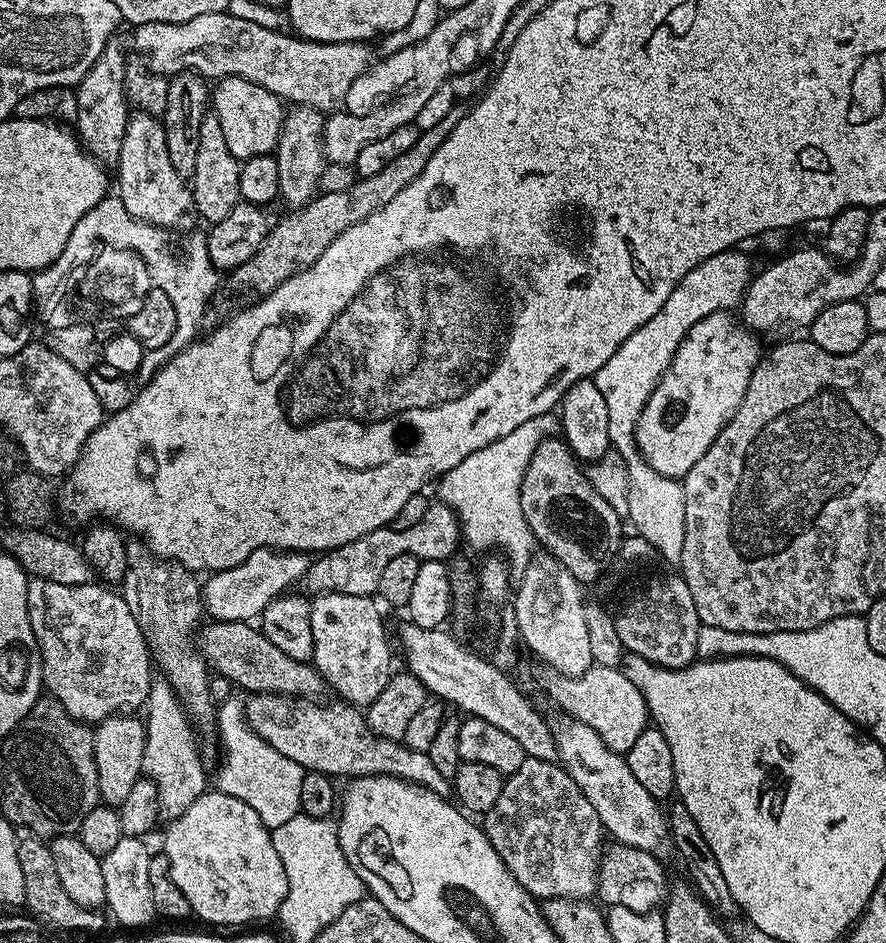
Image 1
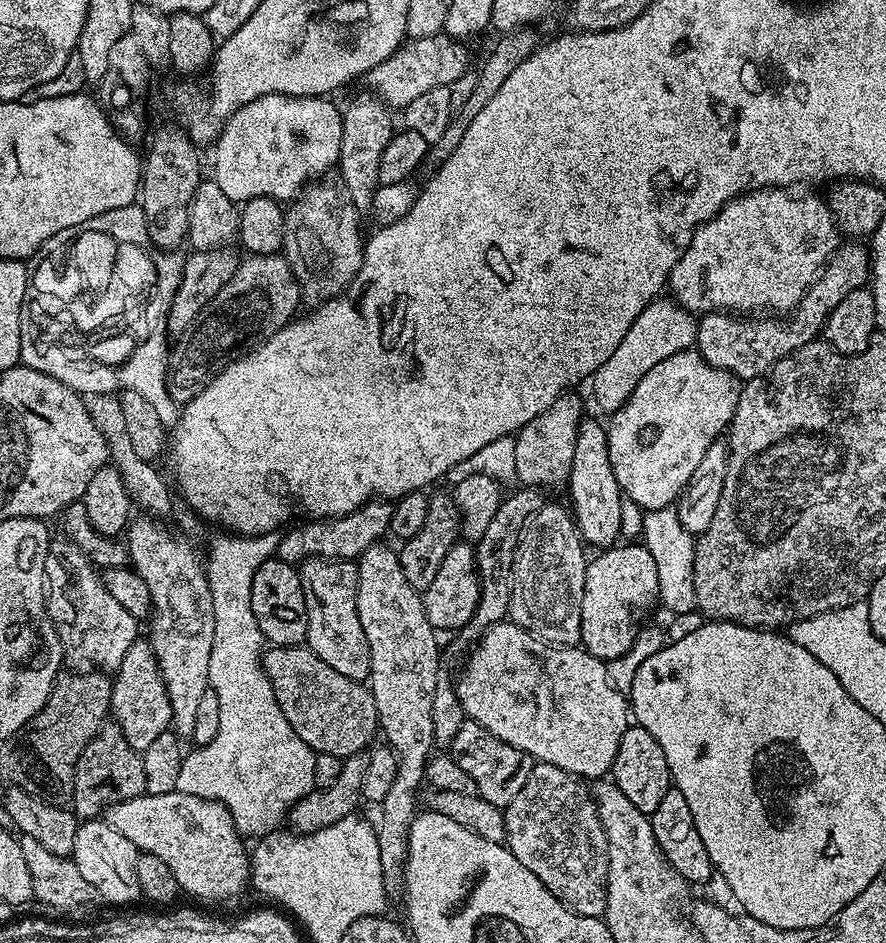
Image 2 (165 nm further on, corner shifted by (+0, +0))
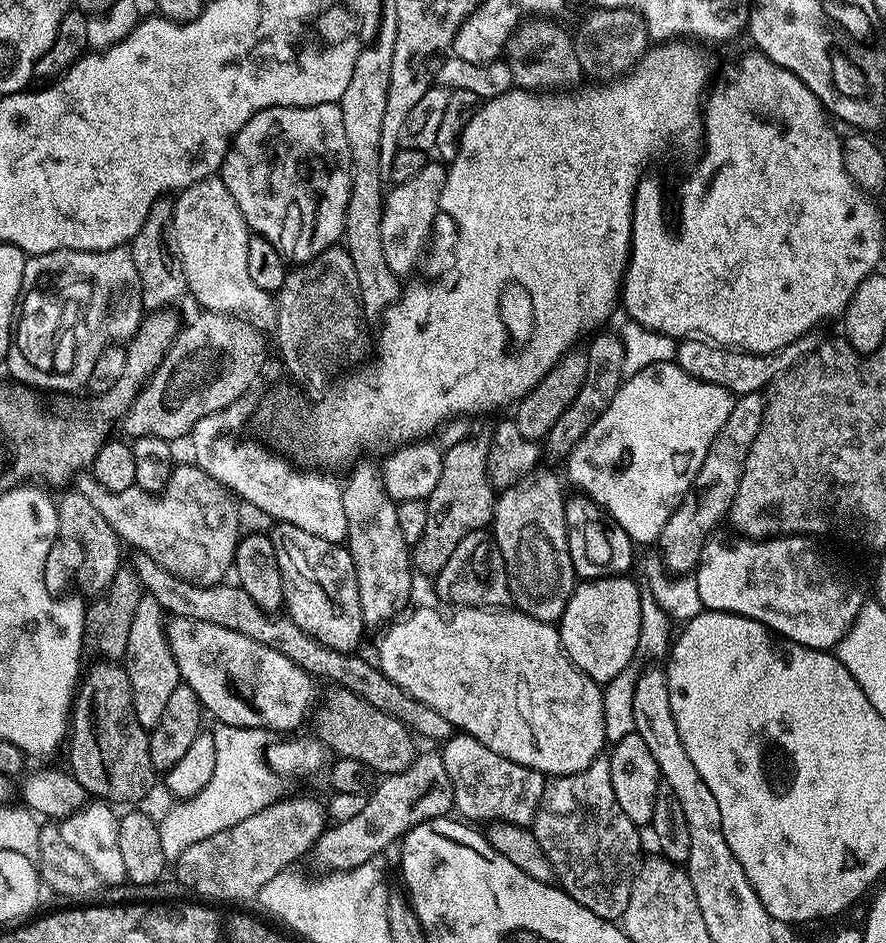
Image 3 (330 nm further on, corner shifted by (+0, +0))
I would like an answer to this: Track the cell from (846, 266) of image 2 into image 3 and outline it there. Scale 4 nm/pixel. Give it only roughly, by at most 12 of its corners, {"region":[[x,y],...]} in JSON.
{"region":[[816,330],[767,356],[703,338],[677,343],[675,363],[733,397],[767,389],[822,343]]}

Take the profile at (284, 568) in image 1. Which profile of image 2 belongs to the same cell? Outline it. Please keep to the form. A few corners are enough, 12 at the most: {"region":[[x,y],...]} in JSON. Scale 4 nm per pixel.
{"region":[[392,504],[293,523],[276,556],[355,561],[389,535]]}

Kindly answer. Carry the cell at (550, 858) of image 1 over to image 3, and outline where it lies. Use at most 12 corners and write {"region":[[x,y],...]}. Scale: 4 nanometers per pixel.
{"region":[[607,759],[549,779],[530,830],[555,883],[623,917],[641,829]]}

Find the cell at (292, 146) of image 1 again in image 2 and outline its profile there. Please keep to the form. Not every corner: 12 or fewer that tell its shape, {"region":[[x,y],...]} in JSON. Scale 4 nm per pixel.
{"region":[[312,182],[284,217],[305,301],[343,293],[364,261],[346,186]]}

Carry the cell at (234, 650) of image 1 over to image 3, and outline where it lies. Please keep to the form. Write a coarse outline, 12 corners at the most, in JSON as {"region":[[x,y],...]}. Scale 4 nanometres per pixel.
{"region":[[337,686],[314,712],[329,753],[384,776],[418,755],[413,733]]}

